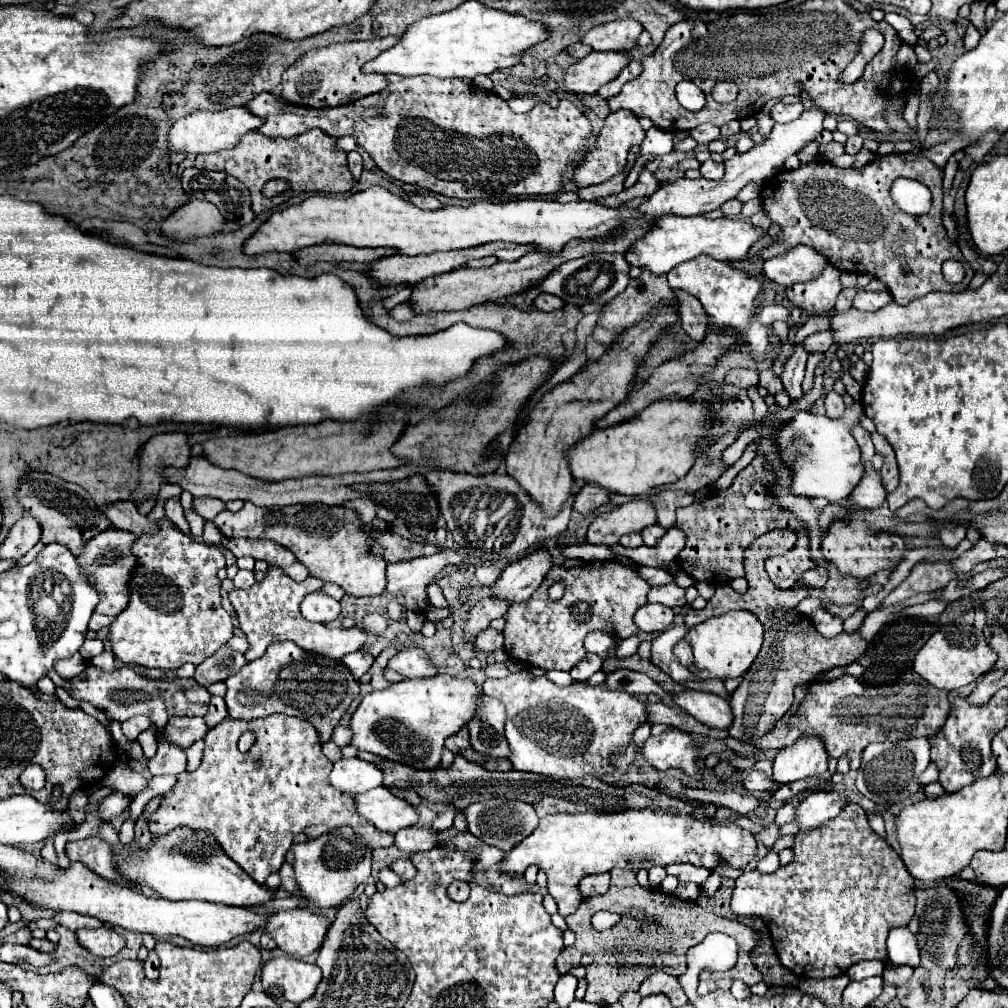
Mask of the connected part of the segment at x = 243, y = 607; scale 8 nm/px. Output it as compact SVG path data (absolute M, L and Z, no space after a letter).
M269 567L267 575L261 583L255 581L249 589L233 589L229 593L229 601L233 603L233 607L237 611L239 625L249 639L249 649L245 653L247 661L261 657L265 653L265 649L275 641L293 641L303 651L317 653L327 659L339 659L345 653L353 653L367 641L365 631L361 631L357 627L351 627L351 629L327 627L323 623L311 623L311 621L303 619L301 611L299 611L299 603L305 599L305 595L309 595L309 589L311 589L311 581L297 583L291 577L287 577L285 573L281 573L281 569Z

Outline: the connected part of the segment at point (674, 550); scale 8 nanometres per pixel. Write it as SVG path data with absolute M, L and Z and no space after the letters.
M673 527L665 533L665 537L655 547L641 545L637 549L627 549L623 545L615 545L613 551L615 551L615 555L629 557L635 565L665 569L675 561L677 553L683 549L683 545L685 545L685 537L681 537L681 529Z

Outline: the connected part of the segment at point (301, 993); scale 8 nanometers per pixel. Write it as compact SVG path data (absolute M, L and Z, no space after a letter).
M277 957L263 965L261 981L265 993L275 1003L291 1001L299 1005L313 997L321 981L321 969L293 957Z

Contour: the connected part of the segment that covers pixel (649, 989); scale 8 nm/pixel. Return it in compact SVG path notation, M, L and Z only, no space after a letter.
M657 971L649 979L645 979L641 983L639 993L643 997L645 995L655 995L655 993L665 993L671 999L673 1007L681 1007L681 1005L687 1003L687 997L685 997L679 981L675 977L671 977L671 975L667 975L667 973L663 973L663 971Z

